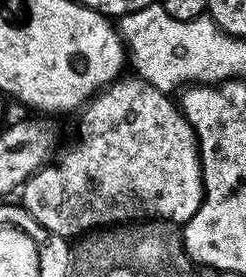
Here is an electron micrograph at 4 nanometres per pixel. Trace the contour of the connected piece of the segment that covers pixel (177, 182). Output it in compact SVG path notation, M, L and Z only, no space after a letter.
M130 73L130 76L128 75L119 77L110 86L102 88L85 107L81 108L80 114L77 116L77 118L79 117L78 140L66 152L63 150L57 156L56 161L51 161L45 167L41 167L20 189L20 196L22 195L20 206L53 235L78 237L100 227L129 225L135 221L167 221L166 219L171 219L178 225L184 225L200 209L202 204L202 158L198 155L198 138L192 125L188 125L188 121L182 115L181 108L175 103L175 100L174 103L170 100L173 98L167 92L156 89L156 85L152 85L148 81L139 79L137 74Z

